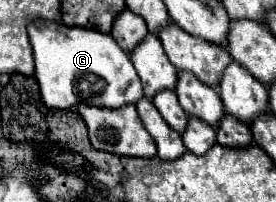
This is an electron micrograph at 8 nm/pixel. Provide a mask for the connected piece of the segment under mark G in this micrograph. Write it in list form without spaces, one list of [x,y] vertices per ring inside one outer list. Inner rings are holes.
[[[33,19],[27,25],[27,31],[35,57],[35,77],[47,107],[71,109],[77,103],[85,103],[117,109],[127,103],[137,103],[143,97],[143,87],[129,55],[111,35],[63,27],[63,23],[47,19]]]

